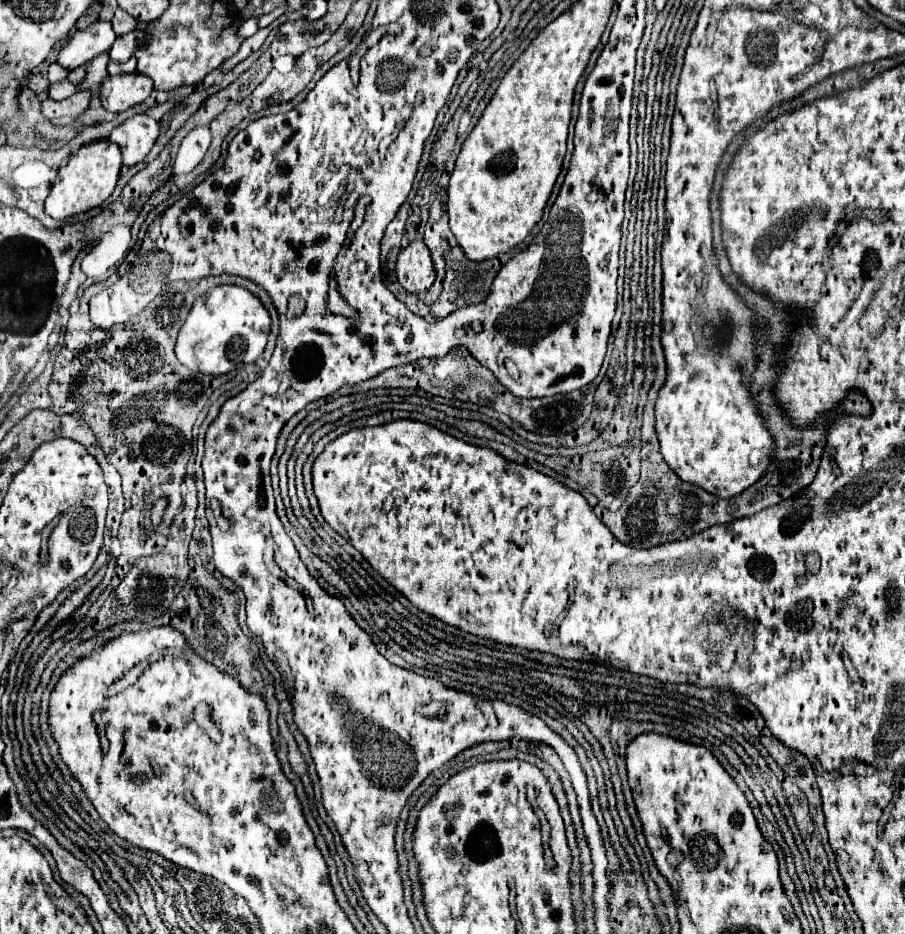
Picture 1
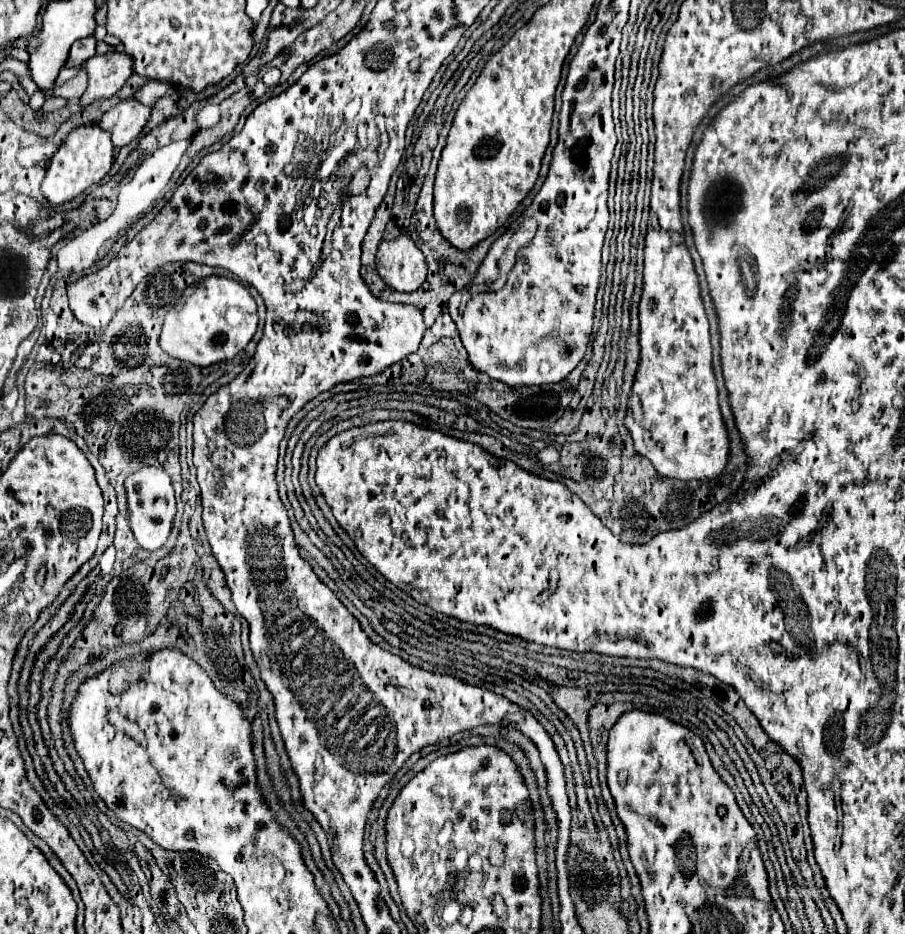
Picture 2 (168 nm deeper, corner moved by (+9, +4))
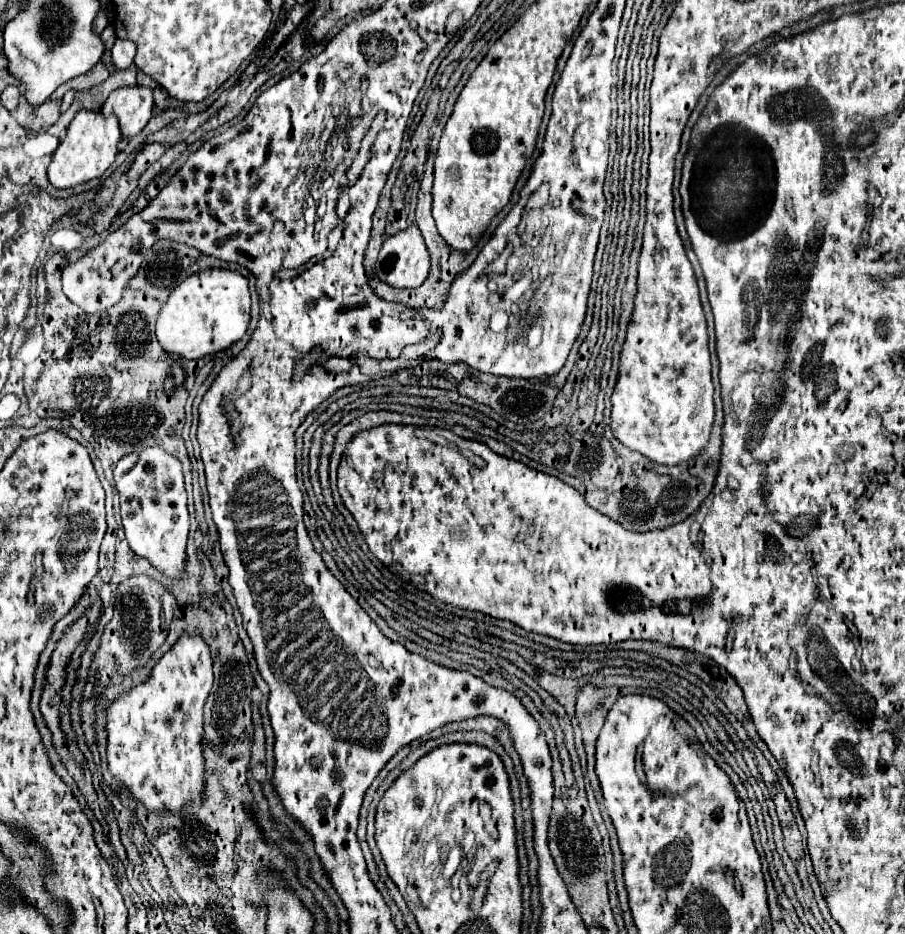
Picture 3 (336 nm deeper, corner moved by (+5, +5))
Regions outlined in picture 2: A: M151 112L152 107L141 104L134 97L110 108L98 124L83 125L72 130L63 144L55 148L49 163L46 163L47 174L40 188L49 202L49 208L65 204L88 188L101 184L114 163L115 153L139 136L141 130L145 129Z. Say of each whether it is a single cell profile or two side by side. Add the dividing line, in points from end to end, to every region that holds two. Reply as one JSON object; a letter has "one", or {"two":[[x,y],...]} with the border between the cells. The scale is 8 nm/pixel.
{"A":{"two":[[97,124],[110,136],[115,152]]}}

